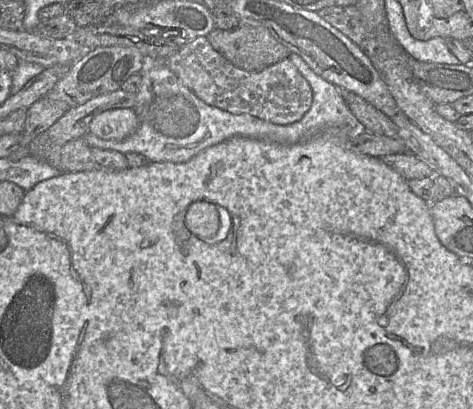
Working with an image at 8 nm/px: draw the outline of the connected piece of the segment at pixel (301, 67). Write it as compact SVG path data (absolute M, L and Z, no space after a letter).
M289 53L288 58L312 90L311 106L296 122L279 125L250 114L233 114L208 105L182 84L165 60L143 56L139 71L141 87L136 93L136 104L133 108L138 119L138 127L131 136L123 140L109 141L115 143L116 151L123 154L140 153L150 163L185 163L208 147L235 136L291 145L306 141L330 127L345 130L349 138L365 132L365 127L347 107L340 88L317 75L298 54Z

